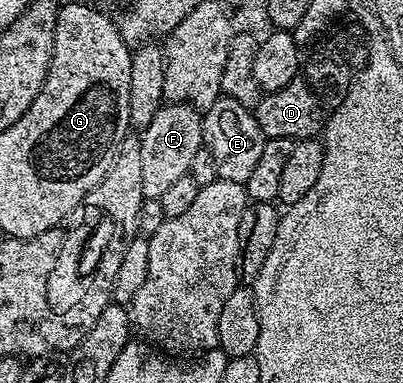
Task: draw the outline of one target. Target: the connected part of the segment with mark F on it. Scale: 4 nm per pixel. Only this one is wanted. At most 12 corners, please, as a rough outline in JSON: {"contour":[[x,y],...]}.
{"contour":[[168,102],[140,136],[144,197],[188,175],[203,142],[197,109]]}

